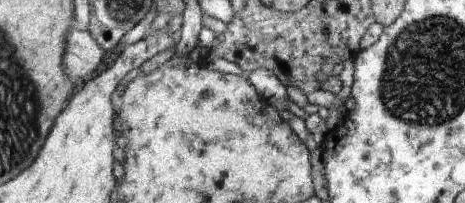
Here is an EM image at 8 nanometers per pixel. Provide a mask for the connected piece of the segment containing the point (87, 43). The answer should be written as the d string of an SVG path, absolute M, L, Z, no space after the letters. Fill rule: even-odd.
M77 26L69 30L64 52L64 74L69 79L87 80L97 72L105 58L105 48L97 42L90 31L81 31Z

